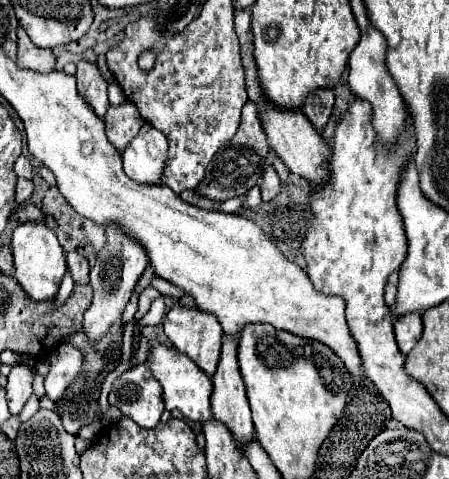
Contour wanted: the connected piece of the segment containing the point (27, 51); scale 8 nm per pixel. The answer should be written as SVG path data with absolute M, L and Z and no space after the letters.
M18 27L18 67L46 73L46 71L54 69L54 63L56 63L56 59L52 55L52 51L44 51L44 49L36 47L28 39L26 31L22 27Z

